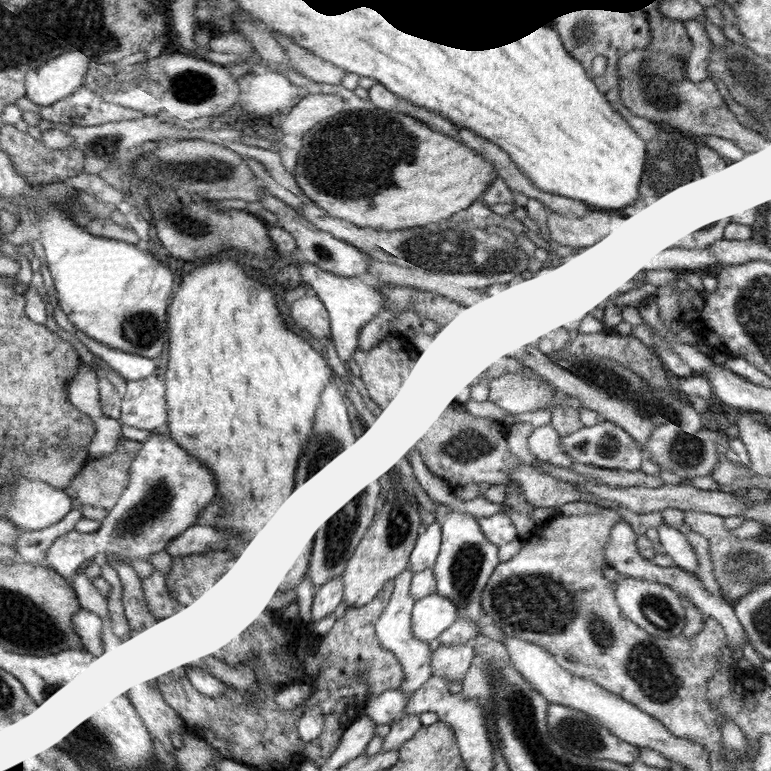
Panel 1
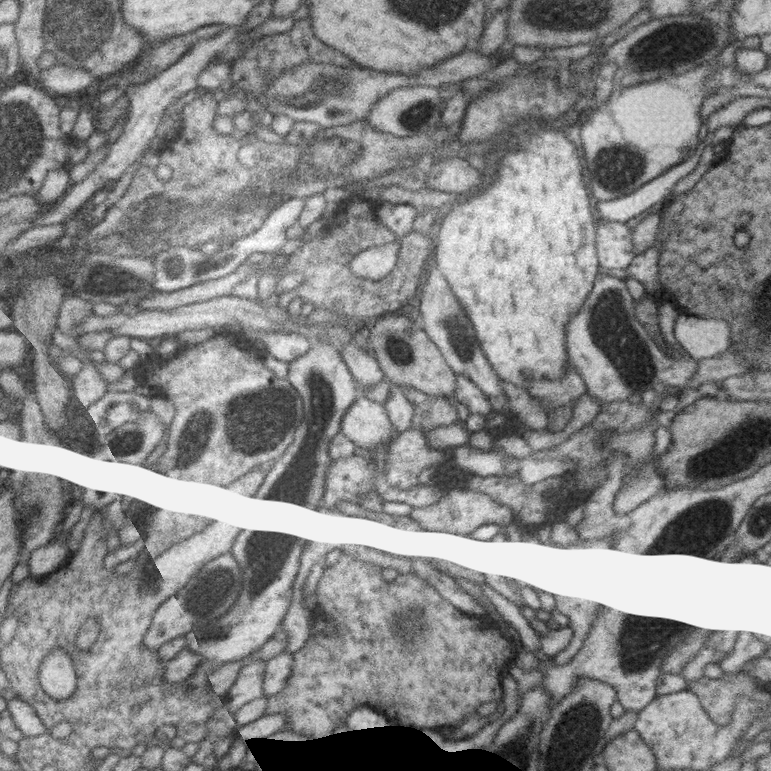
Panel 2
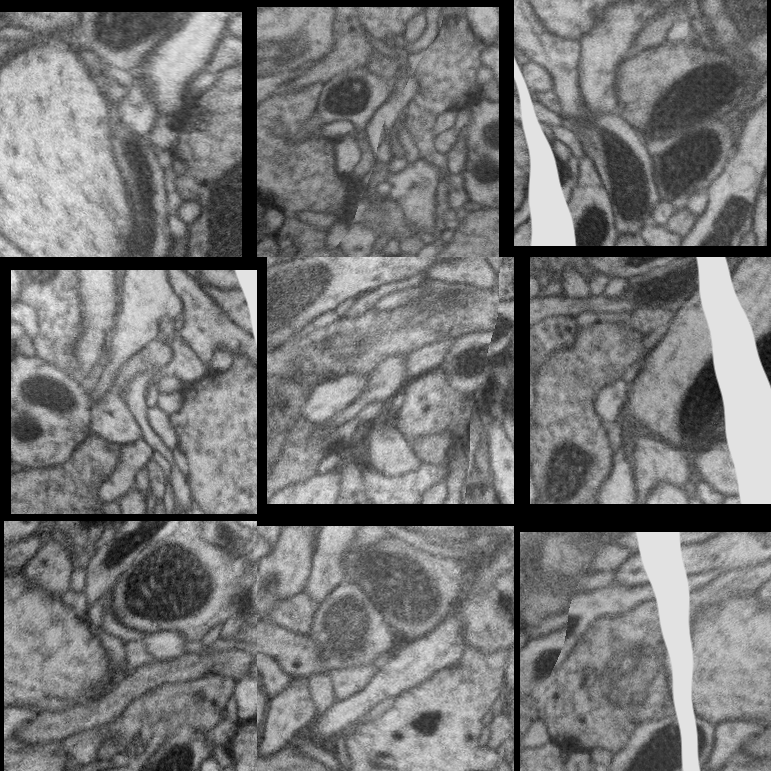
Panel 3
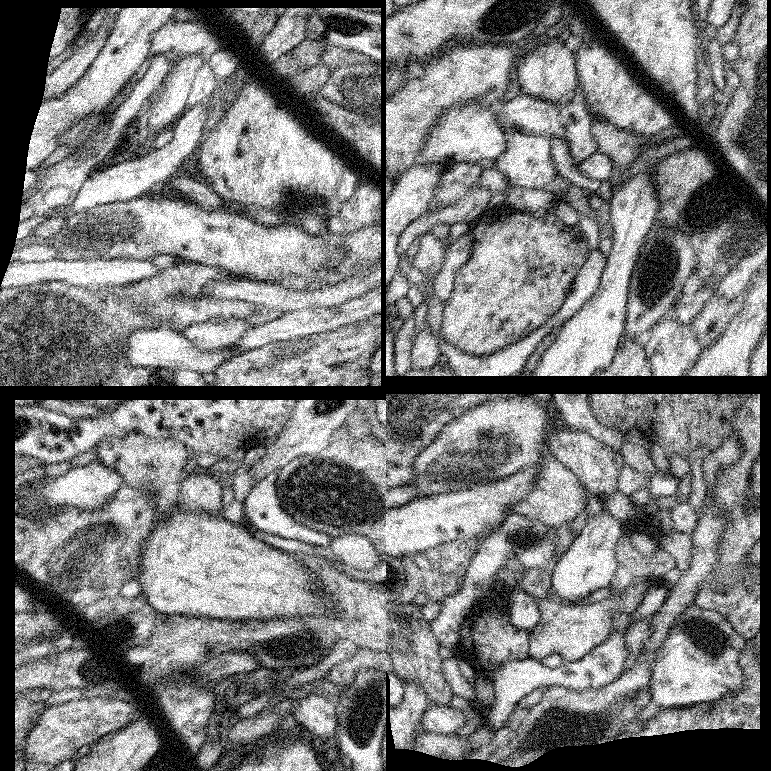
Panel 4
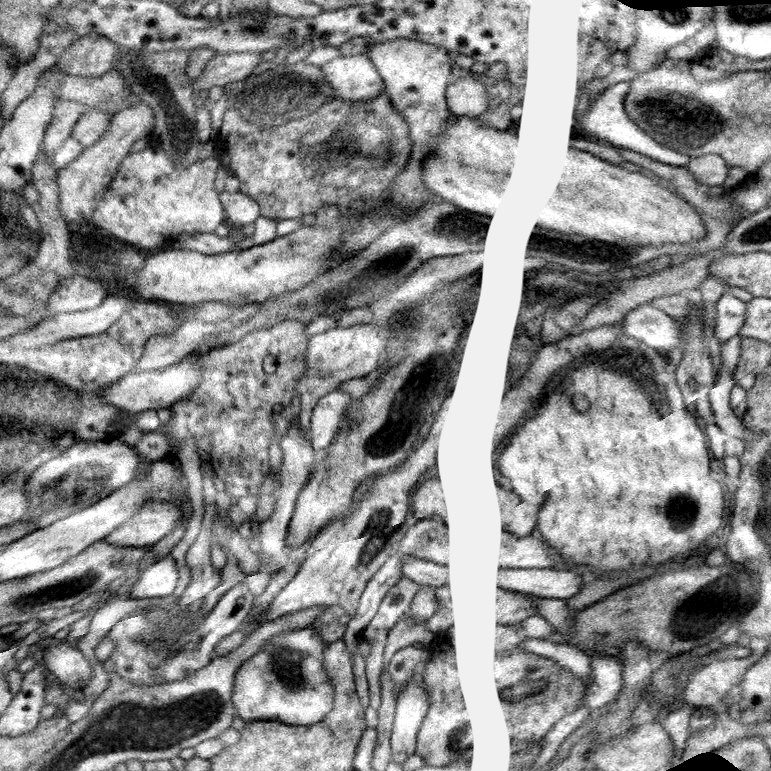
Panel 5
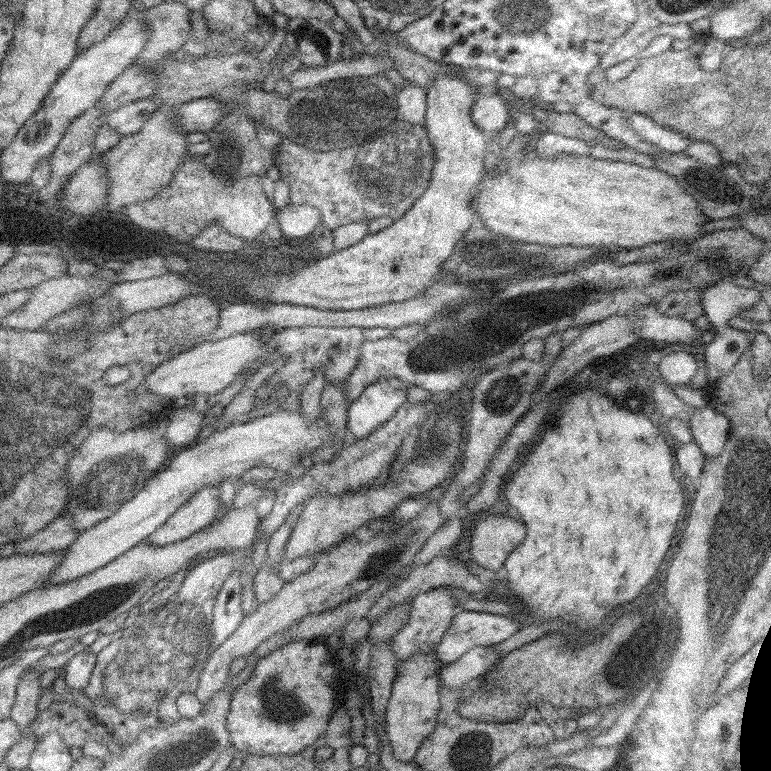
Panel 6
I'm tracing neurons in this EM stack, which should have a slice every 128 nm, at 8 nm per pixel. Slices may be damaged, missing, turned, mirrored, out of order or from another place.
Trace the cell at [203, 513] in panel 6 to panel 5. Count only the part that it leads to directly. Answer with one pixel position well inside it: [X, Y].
[154, 521]

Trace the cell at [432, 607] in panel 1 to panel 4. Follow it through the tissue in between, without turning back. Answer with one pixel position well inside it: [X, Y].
[525, 158]

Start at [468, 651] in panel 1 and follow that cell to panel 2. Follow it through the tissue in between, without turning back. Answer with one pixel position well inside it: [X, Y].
[350, 477]

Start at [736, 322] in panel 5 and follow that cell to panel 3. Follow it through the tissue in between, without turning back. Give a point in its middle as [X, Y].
[179, 59]

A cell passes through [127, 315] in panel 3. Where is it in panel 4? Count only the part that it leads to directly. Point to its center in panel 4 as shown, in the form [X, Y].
[464, 134]

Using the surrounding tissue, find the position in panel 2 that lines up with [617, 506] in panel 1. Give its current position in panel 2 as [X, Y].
[168, 327]

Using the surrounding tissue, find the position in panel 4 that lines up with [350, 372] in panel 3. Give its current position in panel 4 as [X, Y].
[154, 329]

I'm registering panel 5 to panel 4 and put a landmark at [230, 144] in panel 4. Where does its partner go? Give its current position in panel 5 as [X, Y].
[115, 202]

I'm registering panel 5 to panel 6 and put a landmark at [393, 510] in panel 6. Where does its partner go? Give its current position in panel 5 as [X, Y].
[360, 507]

